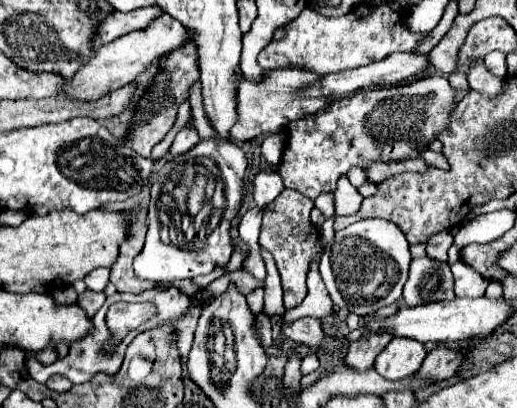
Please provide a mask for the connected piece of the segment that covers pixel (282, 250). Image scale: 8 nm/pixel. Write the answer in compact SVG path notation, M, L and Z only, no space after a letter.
M284 189L279 197L263 209L259 243L263 249L267 249L273 255L277 263L285 291L285 299L283 299L285 309L293 309L301 305L301 301L307 295L305 275L309 261L323 253L323 247L319 243L319 231L313 227L310 217L306 216L306 208L314 208L313 201L302 195L298 191Z

